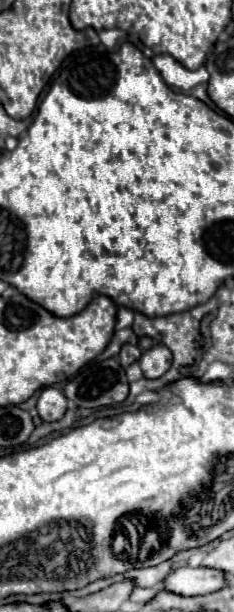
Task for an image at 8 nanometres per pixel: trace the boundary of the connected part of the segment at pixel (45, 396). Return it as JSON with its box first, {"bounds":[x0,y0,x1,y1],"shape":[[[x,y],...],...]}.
{"bounds":[37,388,67,422],"shape":[[[43,388],[37,400],[37,412],[45,422],[57,422],[67,410],[67,398],[57,388]]]}

